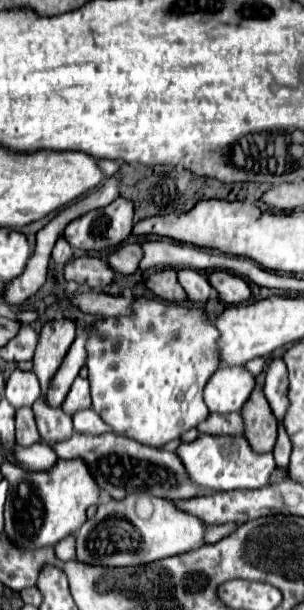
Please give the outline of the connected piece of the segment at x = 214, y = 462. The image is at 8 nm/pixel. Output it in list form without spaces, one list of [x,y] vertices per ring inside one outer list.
[[[200,434],[194,442],[190,444],[180,444],[178,446],[178,456],[184,462],[190,480],[206,490],[236,490],[236,488],[262,488],[268,484],[268,478],[272,470],[276,468],[274,456],[270,454],[258,454],[250,448],[244,436],[240,438],[218,438],[212,434]]]

